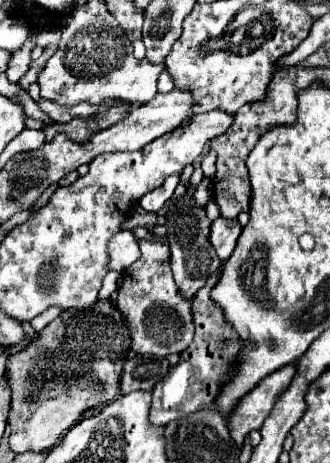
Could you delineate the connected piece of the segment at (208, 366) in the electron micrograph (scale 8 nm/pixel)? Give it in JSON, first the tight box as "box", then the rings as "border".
{"box":[149,274,241,426],"border":[[[213,274],[209,278],[209,282],[197,292],[197,296],[193,298],[193,324],[195,324],[195,338],[193,338],[193,344],[187,348],[189,352],[193,352],[193,386],[189,386],[187,390],[187,396],[183,400],[183,406],[177,406],[177,408],[171,408],[171,410],[163,410],[161,408],[161,384],[155,386],[153,390],[153,404],[151,404],[151,412],[149,412],[149,420],[155,424],[155,426],[165,426],[169,424],[171,420],[177,420],[177,418],[183,418],[195,410],[203,410],[203,408],[211,408],[213,406],[213,400],[217,396],[217,390],[221,386],[221,382],[227,378],[227,374],[231,372],[231,366],[233,366],[233,360],[237,358],[237,352],[241,348],[241,344],[237,342],[237,334],[233,334],[233,330],[229,328],[229,324],[225,322],[223,318],[223,310],[209,298],[209,292],[211,288],[215,286],[217,282],[217,276],[219,274]]]}

